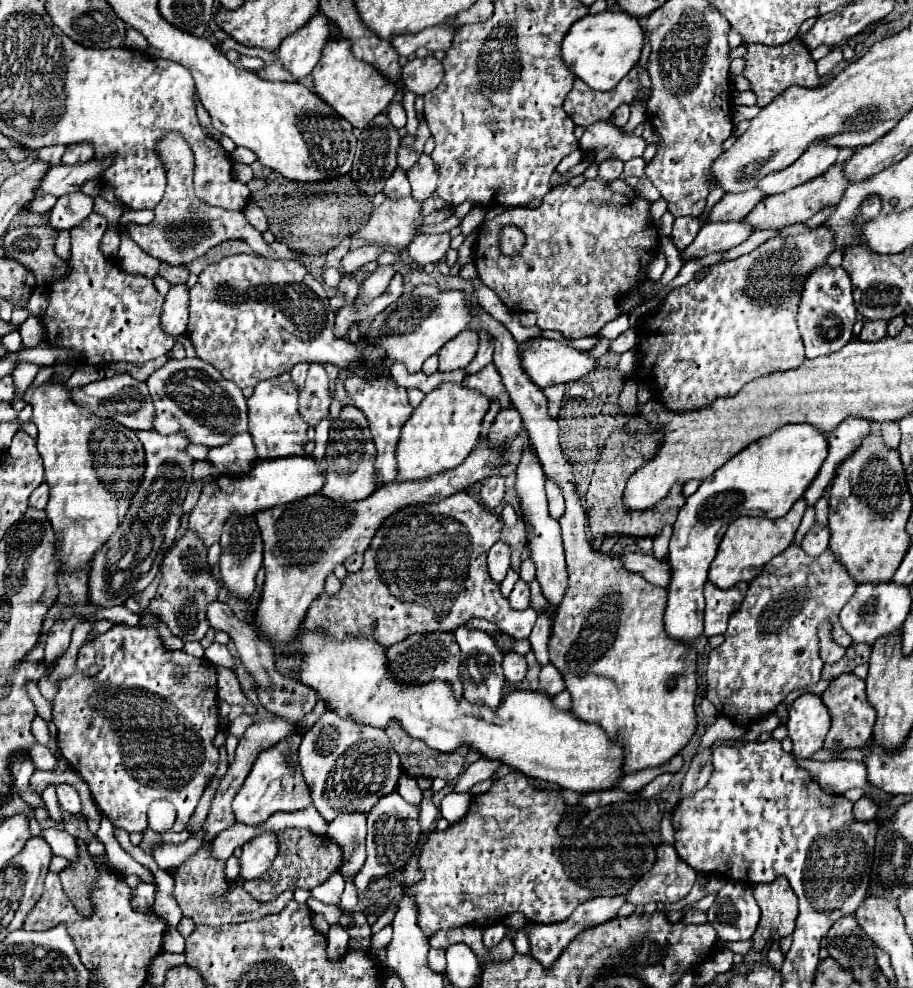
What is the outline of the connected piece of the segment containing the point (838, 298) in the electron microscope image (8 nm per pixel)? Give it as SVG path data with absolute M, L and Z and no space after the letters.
M822 265L806 275L800 289L800 303L796 313L796 323L804 341L806 359L828 355L840 351L852 339L852 325L856 321L856 309L852 301L852 285L848 273L840 267Z

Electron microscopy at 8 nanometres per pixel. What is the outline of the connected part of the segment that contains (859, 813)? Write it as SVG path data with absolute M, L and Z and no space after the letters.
M866 795L854 803L854 817L858 821L872 821L876 813L878 813L878 805Z

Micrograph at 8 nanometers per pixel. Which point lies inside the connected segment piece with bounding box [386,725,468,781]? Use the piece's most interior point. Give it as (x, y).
(417, 760)

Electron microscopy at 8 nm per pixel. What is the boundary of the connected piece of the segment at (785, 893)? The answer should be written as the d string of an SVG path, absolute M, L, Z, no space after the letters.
M778 877L772 883L756 885L754 899L762 909L762 919L758 923L752 941L754 941L754 951L762 953L772 933L776 933L778 937L792 935L794 921L798 915L798 901L784 877Z

